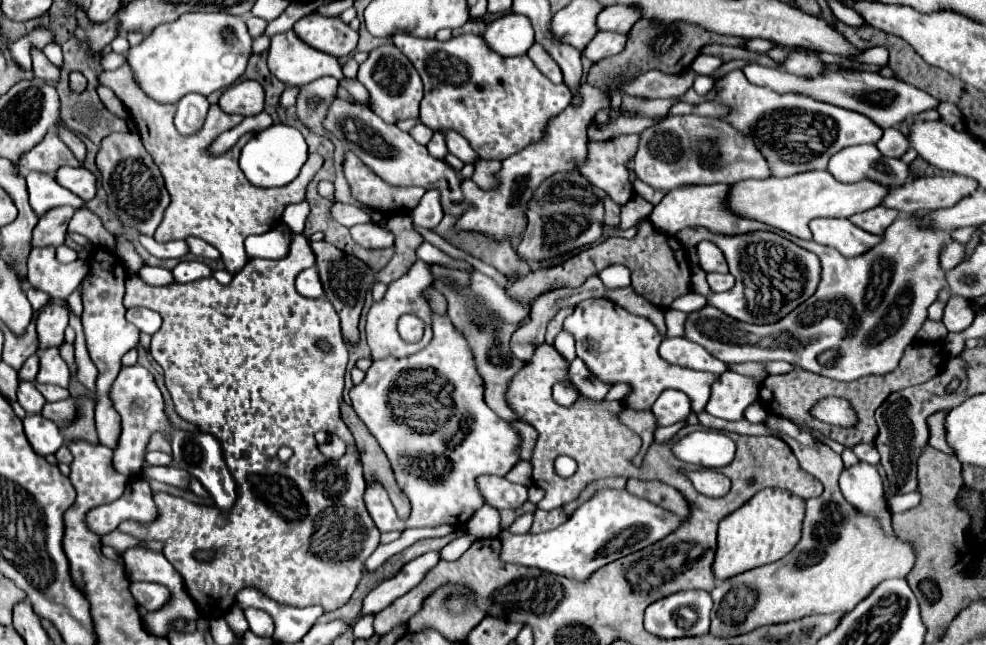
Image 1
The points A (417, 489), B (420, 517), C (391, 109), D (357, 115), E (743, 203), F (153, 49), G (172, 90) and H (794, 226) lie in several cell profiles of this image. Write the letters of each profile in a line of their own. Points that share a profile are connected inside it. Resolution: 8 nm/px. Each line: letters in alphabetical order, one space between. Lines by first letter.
A B
C
D
E H
F G

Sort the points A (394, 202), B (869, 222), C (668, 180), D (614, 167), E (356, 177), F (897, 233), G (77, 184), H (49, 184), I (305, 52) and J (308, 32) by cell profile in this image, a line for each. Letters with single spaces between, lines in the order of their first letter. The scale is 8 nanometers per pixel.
A E
B
C
D
F
G
H
I
J

